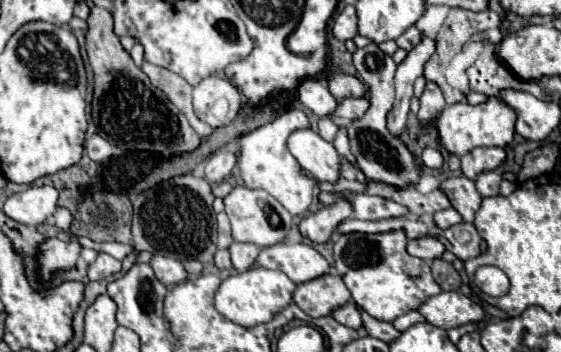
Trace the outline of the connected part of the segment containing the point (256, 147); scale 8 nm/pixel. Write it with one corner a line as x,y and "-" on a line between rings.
290,112
290,114
284,114
280,120
260,126
258,130
254,130
238,140
238,146
240,146
238,168
240,168
240,178
242,178
244,186
262,188
262,190
270,192
294,216
300,216
310,208
312,192
316,186
316,182
310,176
302,174
302,166
298,164
298,160
290,154
290,150
286,146
288,136
298,128
310,128
310,120
306,118
306,114

